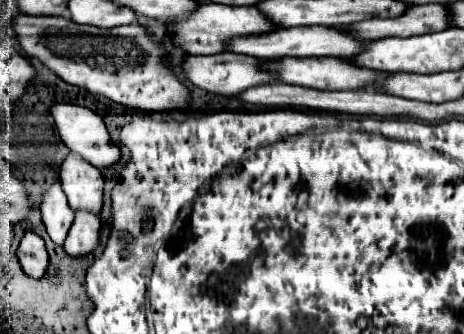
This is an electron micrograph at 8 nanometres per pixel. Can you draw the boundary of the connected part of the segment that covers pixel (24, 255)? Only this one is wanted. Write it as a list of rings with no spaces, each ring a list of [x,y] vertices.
[[[26,231],[24,241],[20,241],[18,245],[18,259],[26,275],[36,279],[44,277],[48,267],[48,253],[46,253],[42,237],[38,237],[32,231]]]

